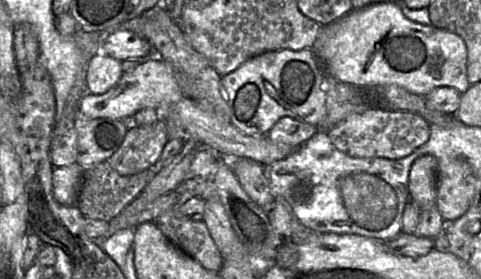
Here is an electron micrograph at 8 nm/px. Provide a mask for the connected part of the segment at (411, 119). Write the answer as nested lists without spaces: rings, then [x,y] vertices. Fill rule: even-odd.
[[[384,107],[348,116],[328,131],[333,145],[350,157],[400,159],[410,155],[430,137],[430,124],[422,116]]]

